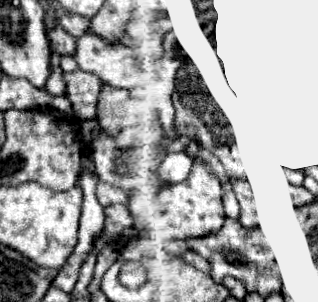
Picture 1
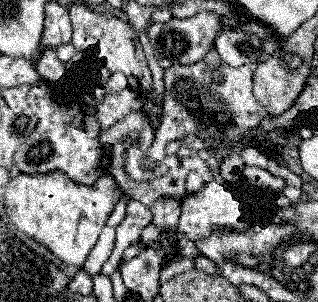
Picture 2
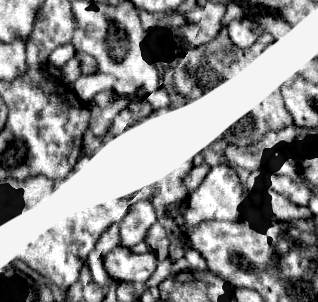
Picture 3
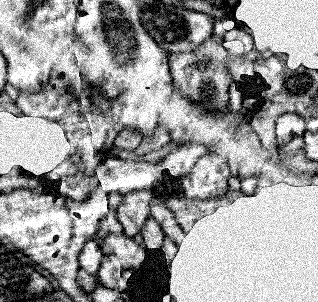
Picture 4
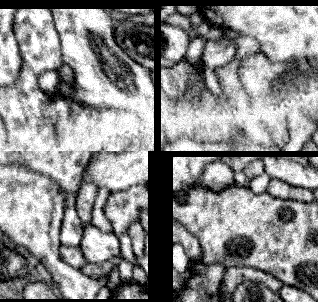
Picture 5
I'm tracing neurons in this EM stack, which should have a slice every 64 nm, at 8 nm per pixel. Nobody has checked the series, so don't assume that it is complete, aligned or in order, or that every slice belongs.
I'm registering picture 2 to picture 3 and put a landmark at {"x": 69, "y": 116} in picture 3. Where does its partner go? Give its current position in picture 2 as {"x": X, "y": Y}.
{"x": 75, "y": 118}

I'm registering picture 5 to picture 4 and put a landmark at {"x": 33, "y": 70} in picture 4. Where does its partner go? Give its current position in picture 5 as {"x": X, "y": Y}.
{"x": 0, "y": 69}

